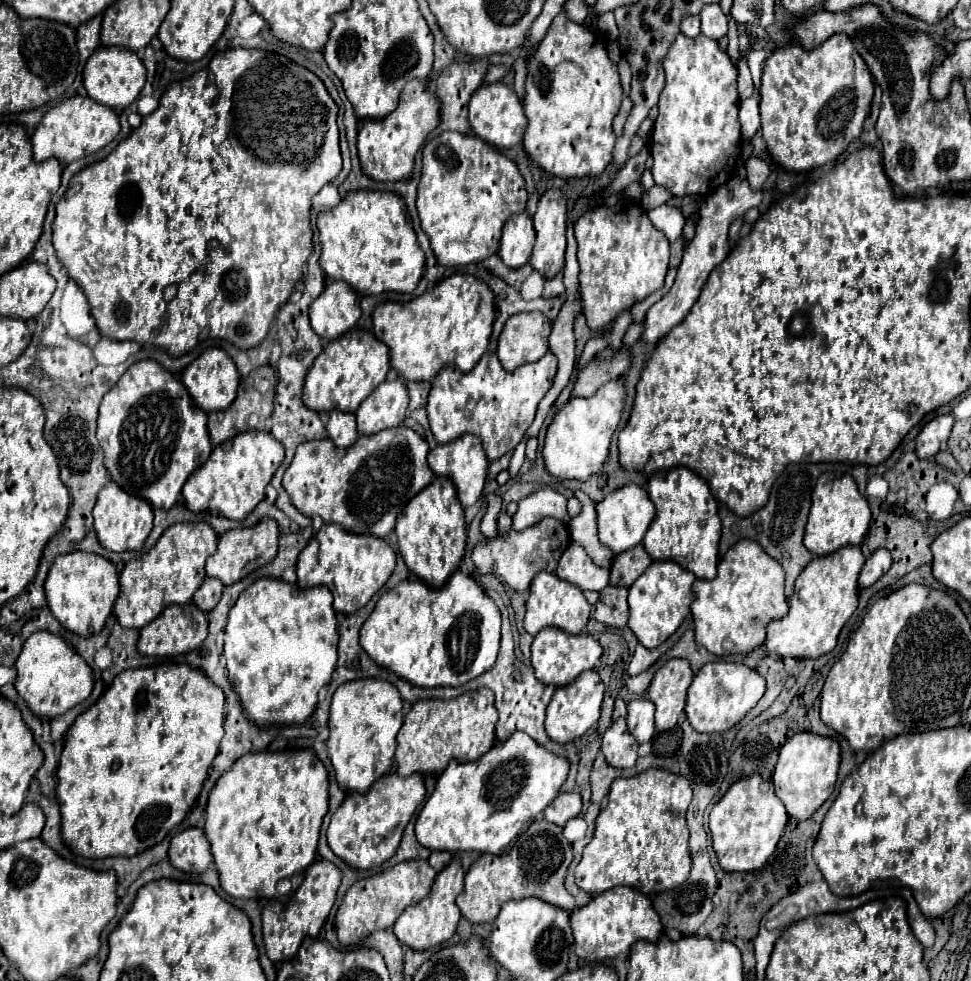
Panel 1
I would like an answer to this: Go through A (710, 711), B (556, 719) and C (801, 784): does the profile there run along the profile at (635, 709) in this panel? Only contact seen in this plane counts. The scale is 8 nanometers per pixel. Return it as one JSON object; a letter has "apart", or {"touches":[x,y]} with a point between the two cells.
{"A":"apart","B":"apart","C":"apart"}

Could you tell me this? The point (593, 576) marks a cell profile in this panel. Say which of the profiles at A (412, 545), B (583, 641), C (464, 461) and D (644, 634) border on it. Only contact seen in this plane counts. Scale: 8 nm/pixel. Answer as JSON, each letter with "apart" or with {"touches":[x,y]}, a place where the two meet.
{"A":"apart","B":"apart","C":"apart","D":"apart"}

